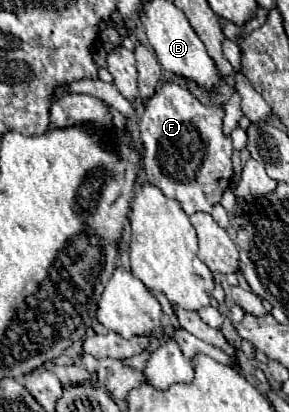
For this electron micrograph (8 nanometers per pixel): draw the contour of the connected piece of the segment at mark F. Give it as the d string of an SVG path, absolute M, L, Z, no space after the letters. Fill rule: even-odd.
M166 80L148 100L140 120L146 180L168 198L176 198L186 214L212 212L232 180L232 138L222 132L224 108L202 104L186 86Z

